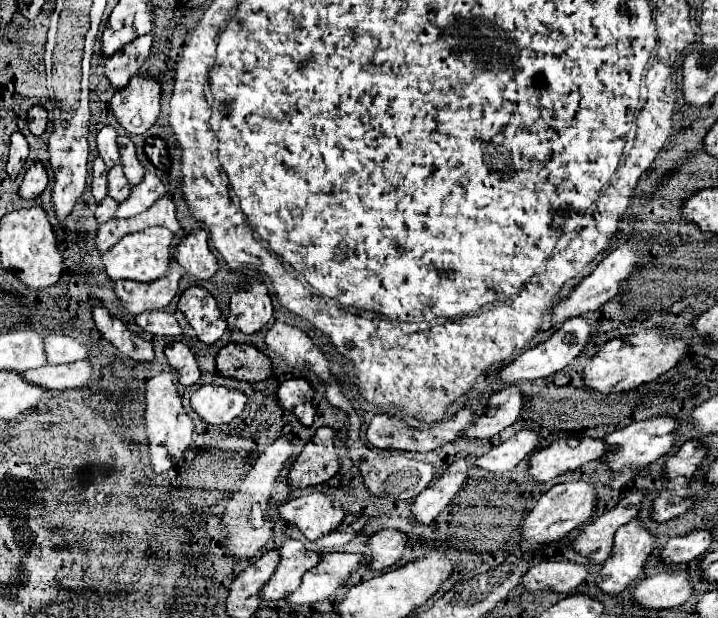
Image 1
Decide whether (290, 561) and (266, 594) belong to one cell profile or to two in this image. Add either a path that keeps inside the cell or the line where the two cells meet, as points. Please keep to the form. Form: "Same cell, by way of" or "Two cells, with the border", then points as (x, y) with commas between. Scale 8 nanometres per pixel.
Same cell, by way of (278, 579)

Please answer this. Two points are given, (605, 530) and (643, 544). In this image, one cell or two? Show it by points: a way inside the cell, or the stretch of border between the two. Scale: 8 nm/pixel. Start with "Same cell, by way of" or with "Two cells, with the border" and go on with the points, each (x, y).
Two cells, with the border (603, 563), (611, 556), (613, 540), (617, 530), (635, 518)

